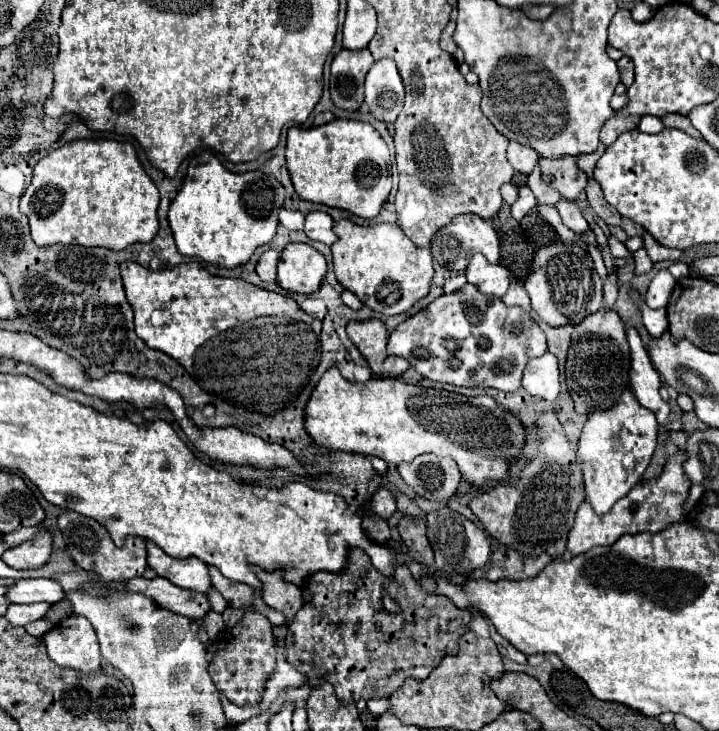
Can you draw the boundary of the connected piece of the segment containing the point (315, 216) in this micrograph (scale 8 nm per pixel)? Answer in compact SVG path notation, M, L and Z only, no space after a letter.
M312 211L306 215L306 223L304 223L304 233L312 239L312 241L320 241L324 245L332 245L338 237L332 231L332 217L324 211Z

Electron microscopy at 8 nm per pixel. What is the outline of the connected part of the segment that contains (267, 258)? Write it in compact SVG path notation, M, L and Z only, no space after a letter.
M268 249L260 259L258 259L258 265L256 265L256 273L262 281L266 283L274 283L276 281L276 263L278 263L278 257L280 253L276 249Z

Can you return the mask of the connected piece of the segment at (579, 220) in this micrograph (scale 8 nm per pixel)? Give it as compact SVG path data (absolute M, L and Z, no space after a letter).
M562 199L562 201L556 205L556 209L558 209L558 213L560 213L560 217L562 217L562 221L564 221L564 225L566 225L568 229L572 229L572 231L576 231L576 233L588 231L588 223L586 223L582 211L576 207L574 201Z

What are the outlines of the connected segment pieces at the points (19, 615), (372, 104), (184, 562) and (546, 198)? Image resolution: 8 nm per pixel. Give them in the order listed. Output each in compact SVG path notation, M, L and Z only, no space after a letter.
M30 603L30 605L10 605L6 611L6 619L16 625L16 627L24 627L32 621L38 621L44 617L44 613L50 609L48 603Z
M380 59L366 75L366 103L374 119L394 123L404 105L404 83L392 59Z
M146 541L148 549L148 565L160 575L170 579L172 583L184 587L184 589L194 589L200 593L206 593L210 587L210 575L206 569L206 563L202 563L196 557L186 557L186 559L174 559L166 555L154 541Z
M536 165L534 171L528 175L528 187L530 187L530 191L534 193L534 197L536 197L536 201L538 201L540 205L556 205L556 203L562 199L562 195L560 195L558 191L554 191L554 189L550 189L546 183L542 183L538 165Z

